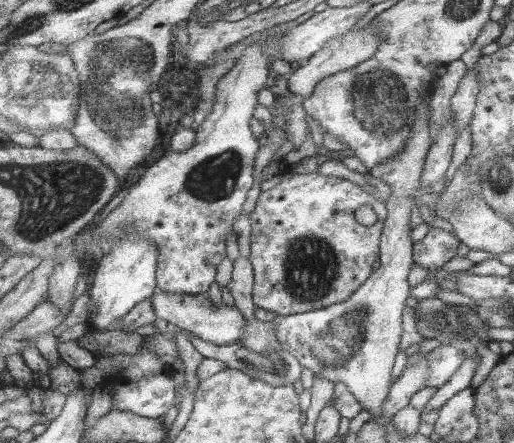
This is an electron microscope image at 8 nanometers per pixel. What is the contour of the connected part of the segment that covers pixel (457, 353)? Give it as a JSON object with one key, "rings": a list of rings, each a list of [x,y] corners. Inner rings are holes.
{"rings":[[[440,344],[427,354],[431,375],[427,377],[427,386],[443,387],[459,371],[466,360],[466,351],[455,344]]]}

